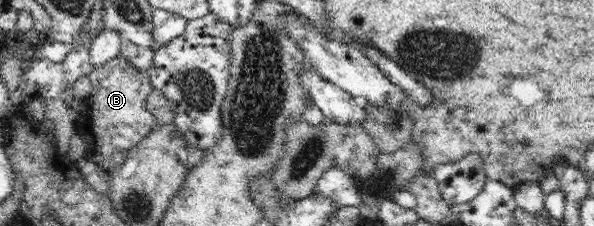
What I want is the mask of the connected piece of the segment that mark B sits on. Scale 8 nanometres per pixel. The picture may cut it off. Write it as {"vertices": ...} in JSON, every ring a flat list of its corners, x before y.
{"vertices":[[124,55,113,57,105,65,95,65,88,76,91,93,79,105,76,125,88,144,86,156,110,172,117,170,128,151,158,126,146,105,154,87,147,72,134,67]]}

